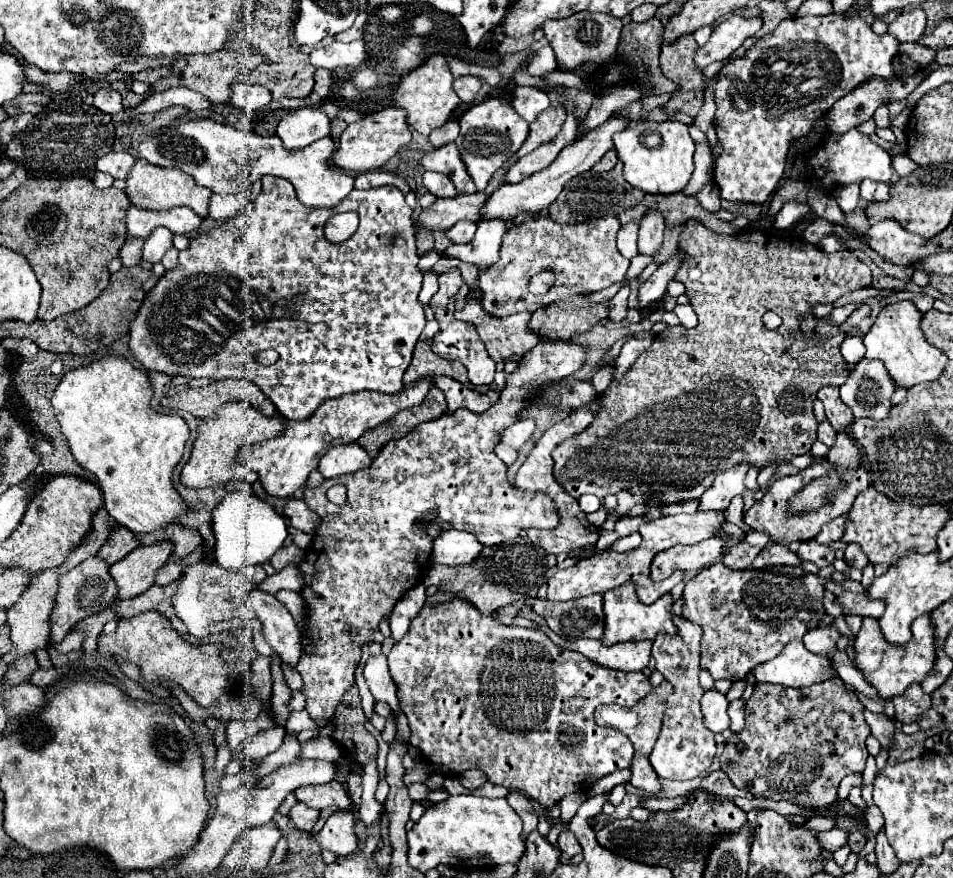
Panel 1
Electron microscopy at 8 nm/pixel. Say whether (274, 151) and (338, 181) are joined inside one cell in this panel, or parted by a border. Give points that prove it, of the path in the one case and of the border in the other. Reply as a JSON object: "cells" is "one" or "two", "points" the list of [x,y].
{"cells":"one","points":[[302,170]]}

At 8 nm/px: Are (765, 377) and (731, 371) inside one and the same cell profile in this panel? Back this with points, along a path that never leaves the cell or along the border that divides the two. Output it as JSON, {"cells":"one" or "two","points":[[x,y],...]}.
{"cells":"one","points":[[746,376]]}

